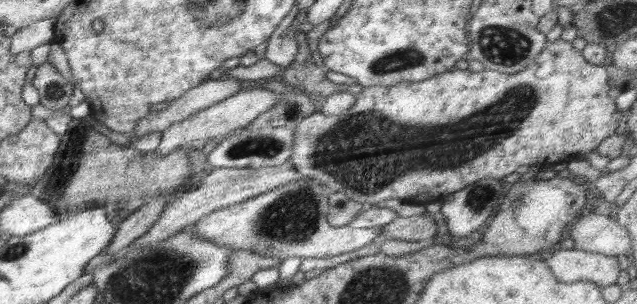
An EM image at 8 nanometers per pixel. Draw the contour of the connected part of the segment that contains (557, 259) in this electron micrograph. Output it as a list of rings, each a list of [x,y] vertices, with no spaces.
[[[556,248],[546,263],[559,282],[589,280],[601,288],[615,284],[621,272],[617,256],[606,256],[575,248]]]

